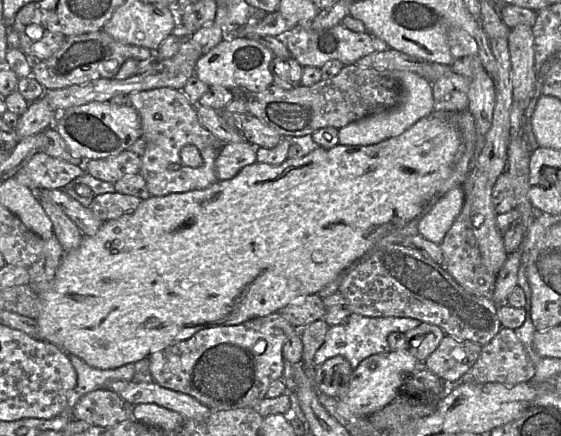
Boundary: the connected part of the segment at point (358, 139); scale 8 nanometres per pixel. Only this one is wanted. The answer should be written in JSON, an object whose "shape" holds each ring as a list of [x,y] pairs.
{"shape":[[[408,70],[390,71],[401,85],[401,97],[398,104],[388,110],[376,112],[338,129],[339,144],[372,145],[391,137],[401,135],[419,119],[430,115],[434,110],[432,84],[425,78]]]}

